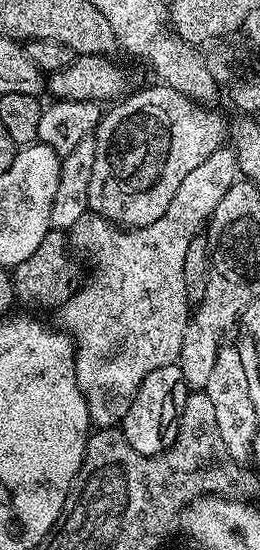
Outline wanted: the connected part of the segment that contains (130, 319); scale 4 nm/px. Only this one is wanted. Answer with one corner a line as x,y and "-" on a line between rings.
224,145
209,157
205,157
205,161
201,161
201,165
197,165
197,169
193,169
193,173
189,173
189,177
185,177
185,181
181,181
181,185
178,187
173,201
169,201
169,209
165,209
165,213
161,217
157,217
157,221
153,221
153,225
124,229
109,222
107,219
102,219
100,215
88,213
78,219
66,232
68,244
76,252
79,250
81,254
88,255
91,258
91,267
95,270
91,275
91,280
83,288
80,286
67,299
62,300
61,306
63,308
59,311
59,319
63,322
60,323
62,330
71,336
75,345
75,386
81,389
81,393
85,397
92,428
119,427
123,422
125,413
129,411
129,405
133,403
133,397
137,393
141,381
145,379
147,374
153,369
161,369
165,365
175,363
178,360
181,341
185,335
185,325
189,322
189,304
187,294
185,293
185,249
189,249
189,245
200,234
205,221
210,220
211,214
217,209
221,197
225,197
225,193
236,182
237,164
235,161
235,152
230,146

